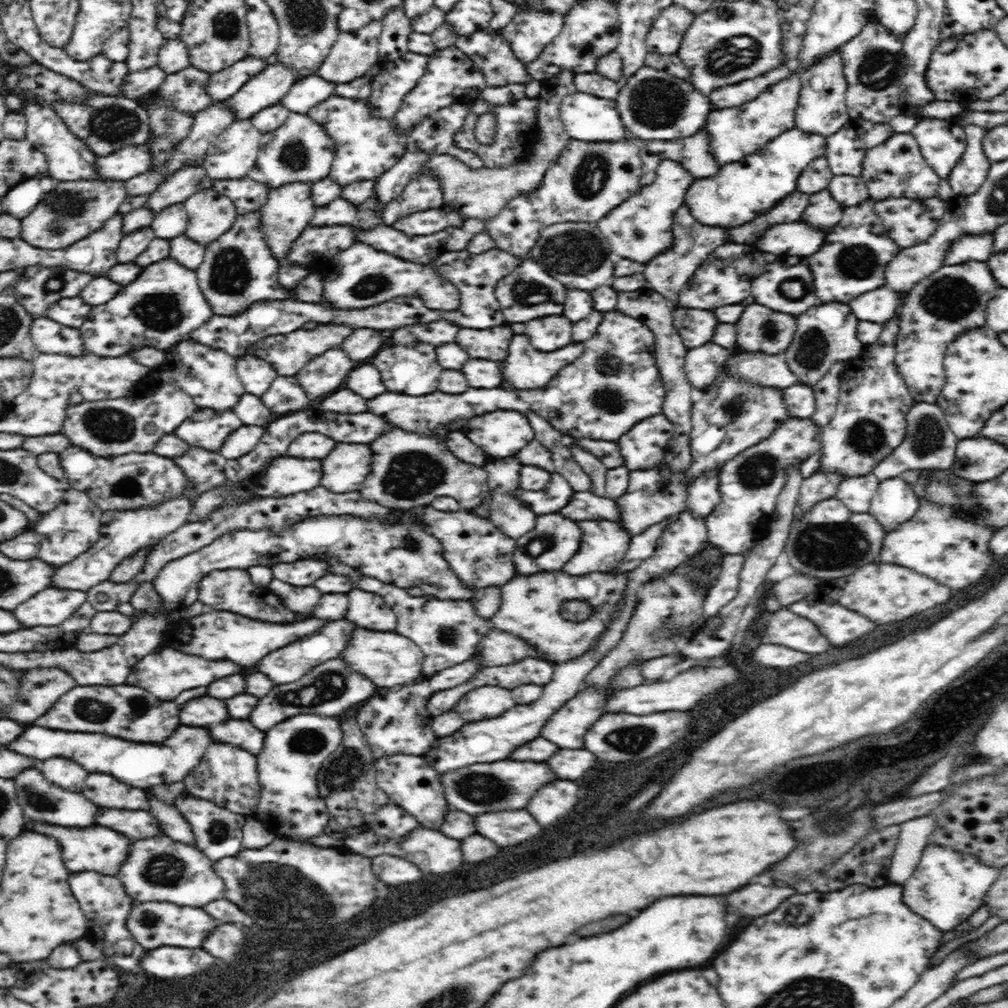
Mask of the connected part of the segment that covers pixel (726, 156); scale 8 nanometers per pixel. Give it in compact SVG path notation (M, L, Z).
M798 67L784 80L770 85L754 100L740 107L714 109L708 116L707 124L703 127L707 133L709 154L719 167L745 159L746 156L758 152L767 143L775 140L784 132L790 131L797 124L798 96L801 95L801 80Z

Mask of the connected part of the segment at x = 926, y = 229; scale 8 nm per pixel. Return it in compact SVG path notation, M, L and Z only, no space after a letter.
M940 196L925 198L922 200L914 199L886 199L876 202L876 211L882 216L886 228L890 228L890 239L894 240L900 249L916 246L920 242L926 242L938 228L940 218L944 216L945 205Z

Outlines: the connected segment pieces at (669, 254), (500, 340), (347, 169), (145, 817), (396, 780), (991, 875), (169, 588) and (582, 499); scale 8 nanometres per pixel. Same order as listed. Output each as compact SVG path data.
M686 206L678 208L677 214L674 215L672 225L672 236L674 240L666 250L654 256L646 264L644 276L656 292L664 294L668 300L678 302L678 290L683 284L696 272L697 268L708 258L708 254L714 252L716 248L726 244L726 228L706 227L700 224L688 210Z
M498 326L490 330L474 330L462 328L455 341L474 359L498 360L508 356L508 342L512 340L512 332L508 326Z
M330 95L330 98L310 109L307 116L321 122L326 133L337 142L336 158L329 178L340 188L358 182L377 182L407 152L401 141L401 126L397 125L394 118L382 118L368 98Z
M97 807L96 824L108 826L120 834L126 834L128 838L138 839L143 837L158 836L160 826L156 818L152 818L144 810L134 810L134 812L124 812L117 808Z
M391 753L378 757L375 769L376 783L389 796L390 802L413 814L419 826L438 830L448 812L447 802L444 798L441 774L427 763L424 756Z
M927 844L912 876L901 884L903 903L936 930L950 932L984 905L985 896L1000 874L1000 867L988 866L972 855L956 852L944 844Z
M314 516L310 520L292 524L290 530L270 534L270 530L234 530L226 532L210 542L208 546L192 554L171 560L163 565L152 581L157 605L151 611L139 610L131 617L131 625L154 615L174 624L183 620L188 608L198 601L199 584L209 572L228 568L250 568L250 566L274 566L278 562L292 562L306 558L316 552L336 554L344 564L358 568L366 576L374 576L397 588L418 586L438 600L471 600L476 590L470 590L450 570L442 556L442 544L418 524L404 526L411 522L406 516L390 516L386 520L360 520L352 516Z
M591 490L574 492L568 504L559 513L570 520L611 520L619 522L616 501L596 496Z

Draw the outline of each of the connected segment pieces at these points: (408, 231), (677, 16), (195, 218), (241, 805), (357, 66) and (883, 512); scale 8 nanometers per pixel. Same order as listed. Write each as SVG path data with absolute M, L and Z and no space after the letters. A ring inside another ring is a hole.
M430 209L418 214L404 216L397 220L393 227L396 230L402 230L403 234L408 236L428 236L444 230L448 226L448 218L442 210Z
M672 3L663 8L654 18L650 30L646 35L646 44L649 53L659 55L675 55L681 48L682 39L695 15L689 9Z
M212 187L198 191L183 203L188 215L184 235L204 246L228 232L239 215L234 201Z
M210 744L206 756L198 768L184 779L185 790L198 798L211 800L219 807L227 808L241 815L254 816L260 802L258 763L250 752L230 748L230 744Z
M372 22L356 32L341 32L315 74L335 84L352 82L372 73L382 62L379 39L382 23Z
M900 478L884 480L880 484L878 494L880 494L878 500L874 500L870 506L870 514L876 516L876 520L886 532L896 530L902 522L908 522L910 520L908 516L912 516L914 510L918 508L912 488ZM890 516L906 516L906 518L890 518Z

